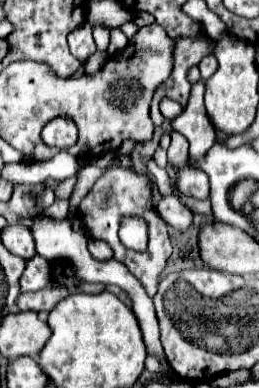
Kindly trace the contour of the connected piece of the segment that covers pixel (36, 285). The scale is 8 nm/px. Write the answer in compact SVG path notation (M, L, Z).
M33 256L27 260L27 268L21 276L21 292L41 290L49 282L49 262L41 256Z

